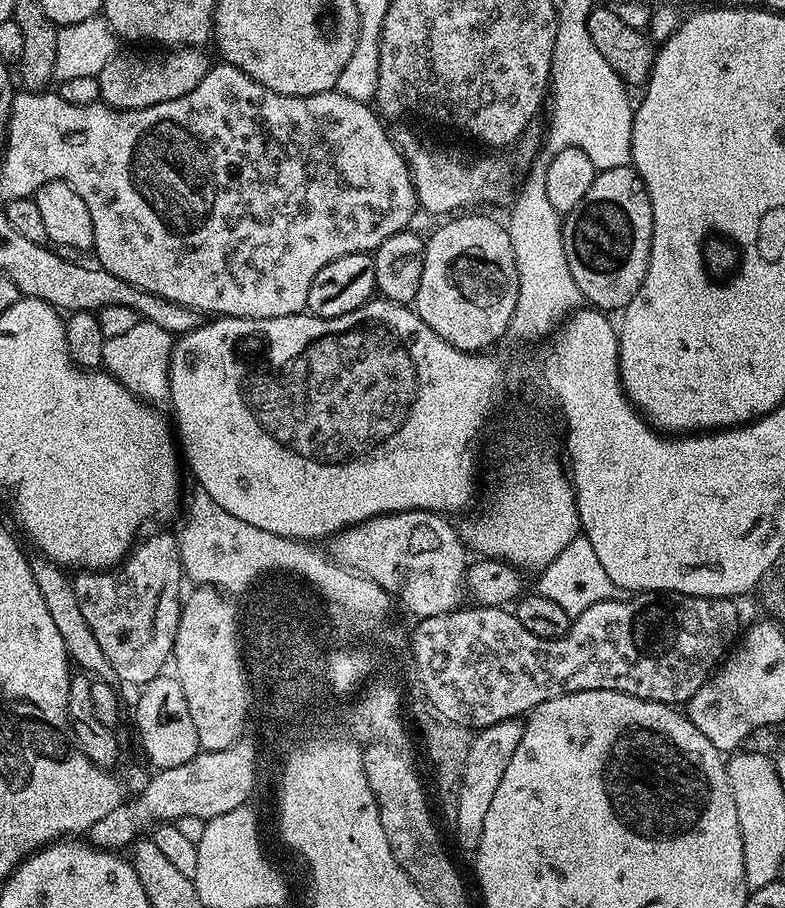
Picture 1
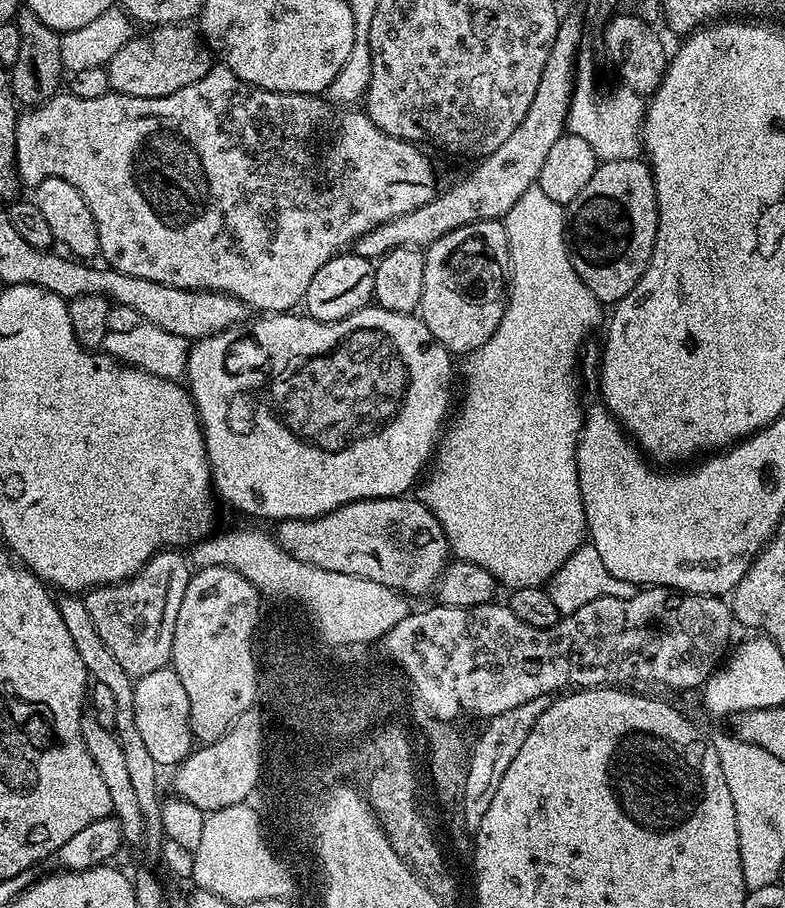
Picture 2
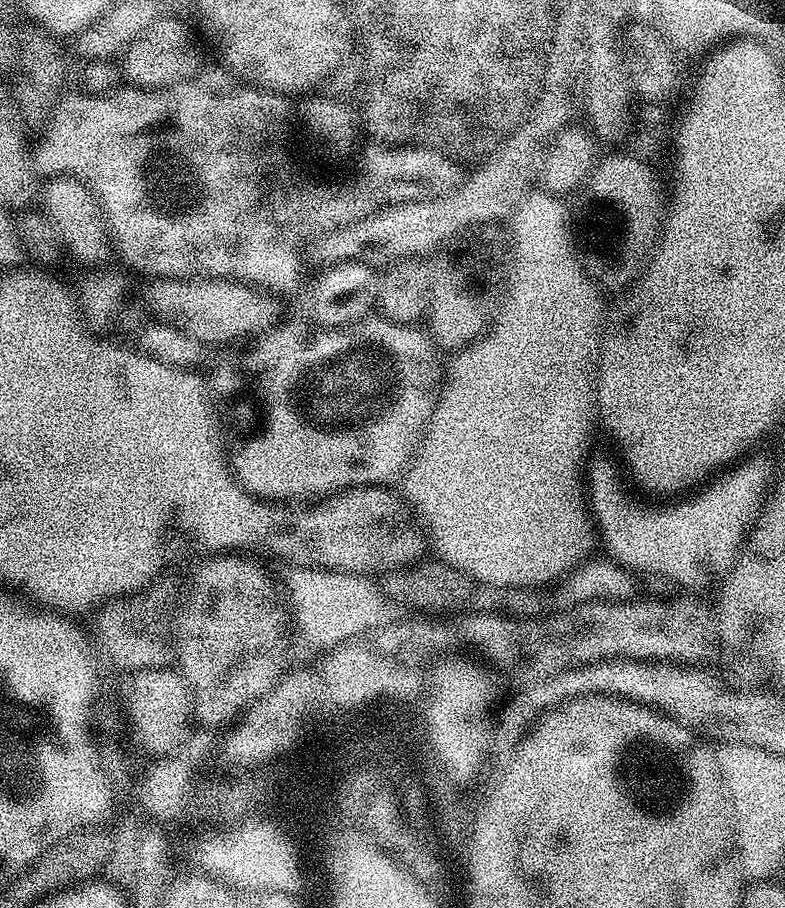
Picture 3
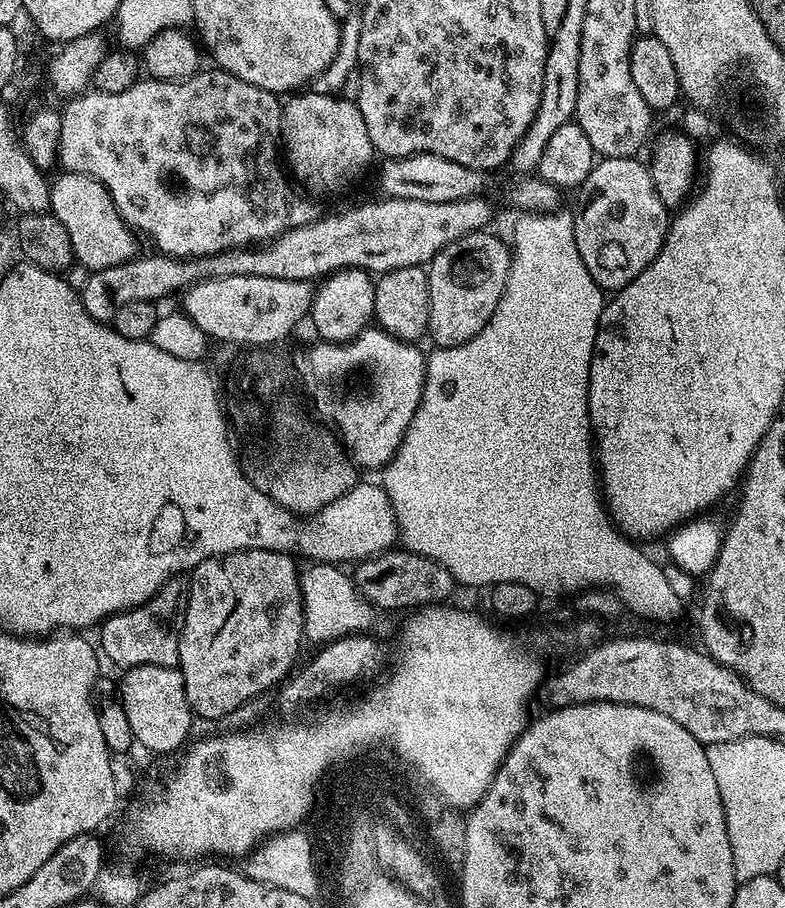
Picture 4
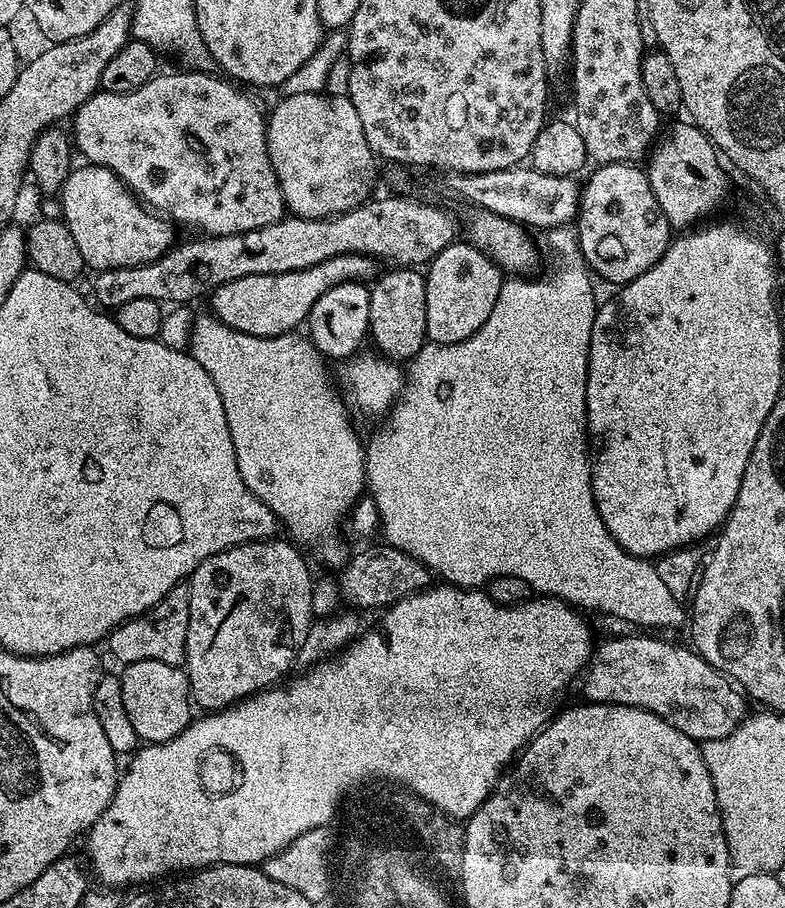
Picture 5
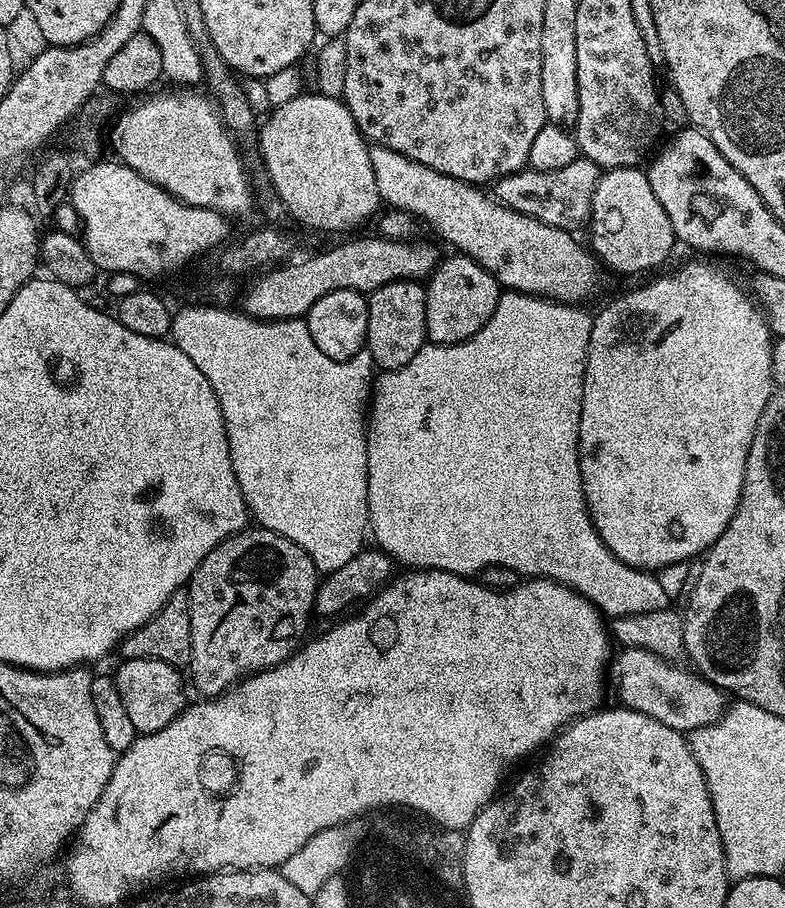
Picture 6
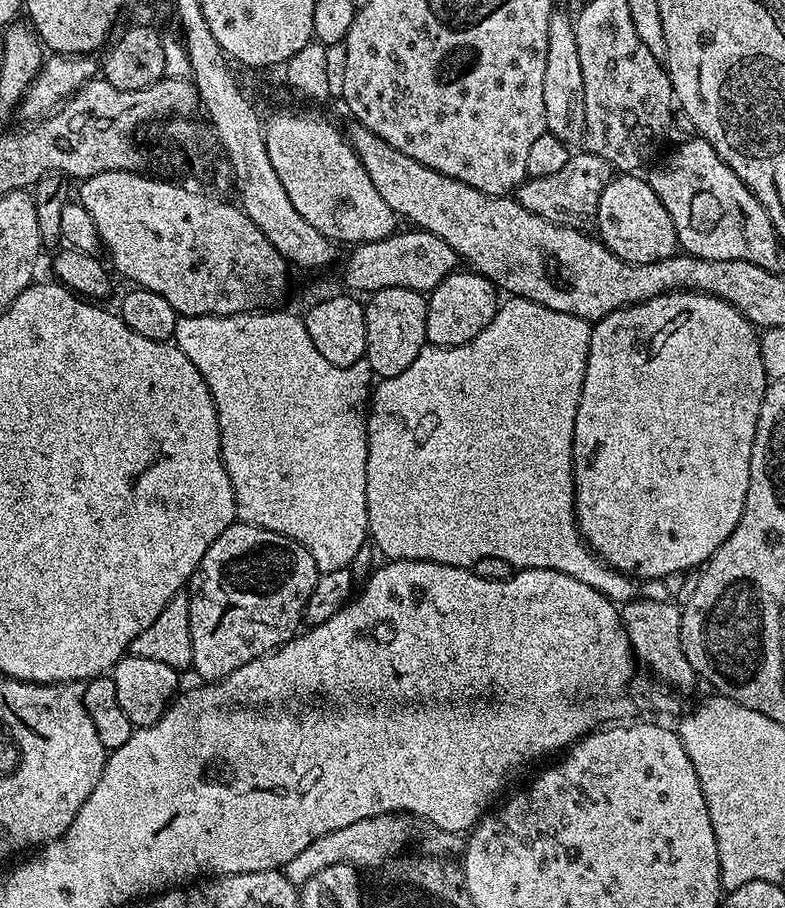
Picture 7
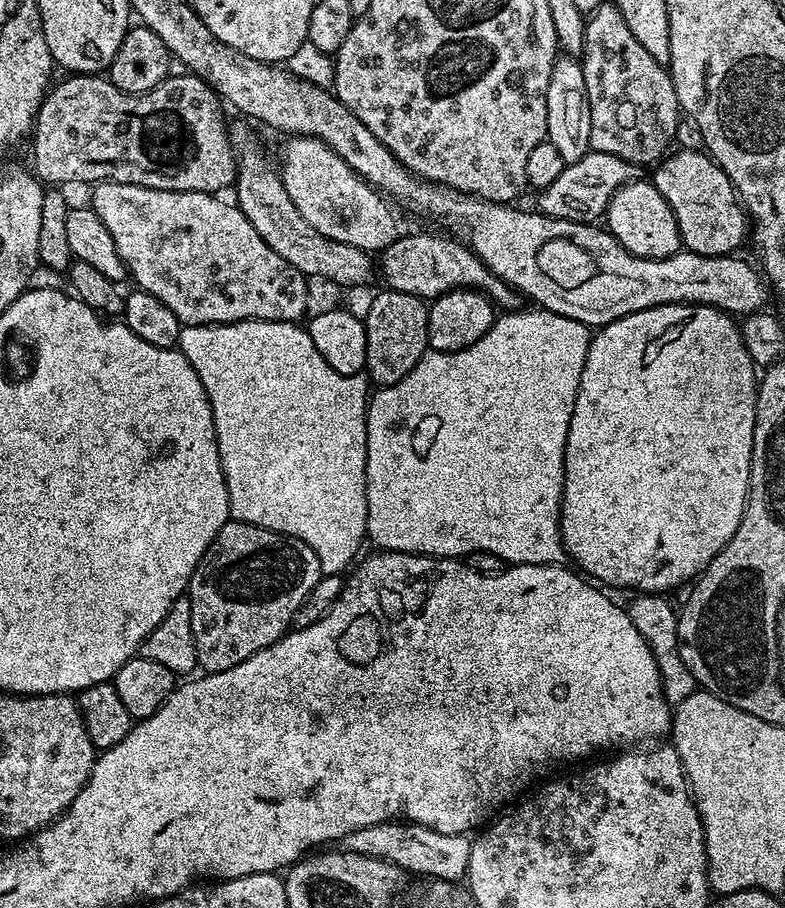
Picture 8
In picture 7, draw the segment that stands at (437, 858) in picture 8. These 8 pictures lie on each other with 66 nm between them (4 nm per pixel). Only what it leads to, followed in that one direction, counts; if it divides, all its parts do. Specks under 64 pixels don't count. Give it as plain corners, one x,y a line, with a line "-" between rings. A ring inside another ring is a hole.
388,813
376,815
369,819
351,823
341,830
331,831
322,838
315,839
297,858
294,858
284,867
285,876
292,884
297,886
304,884
314,874
324,870
326,866
338,864
350,864
352,867
365,870
374,868
380,870
386,861
397,859
403,852
404,844
420,844
430,848
432,852
444,852
454,850
463,843
461,839
451,832
443,831
434,826
430,821
415,816
412,813

